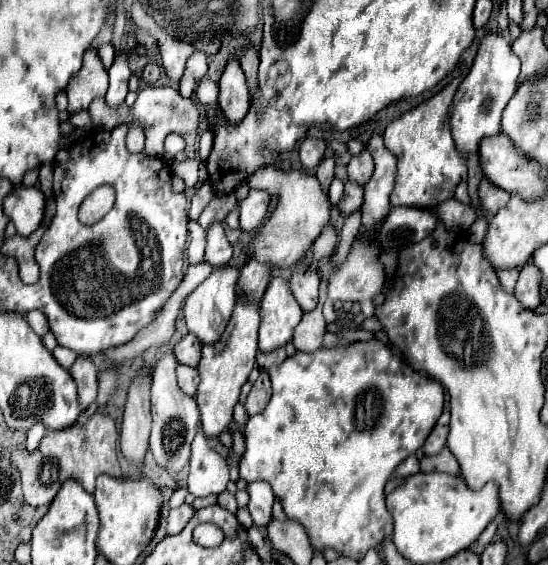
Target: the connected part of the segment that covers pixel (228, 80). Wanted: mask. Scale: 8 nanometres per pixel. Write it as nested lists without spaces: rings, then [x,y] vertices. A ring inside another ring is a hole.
[[[236,57],[228,59],[224,73],[218,81],[220,87],[220,107],[226,115],[228,121],[240,123],[242,117],[250,109],[250,97],[248,97],[248,85],[246,85],[246,75],[240,67],[240,61]]]

